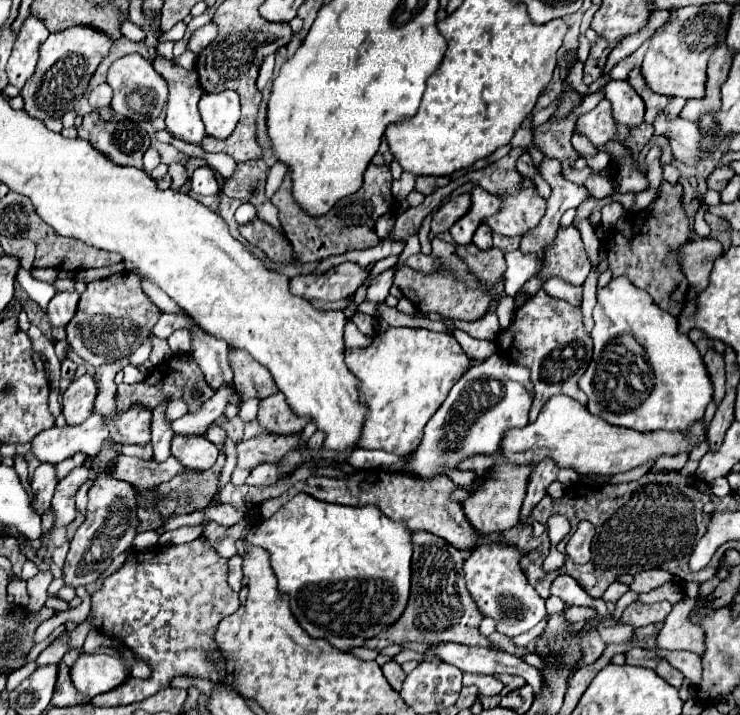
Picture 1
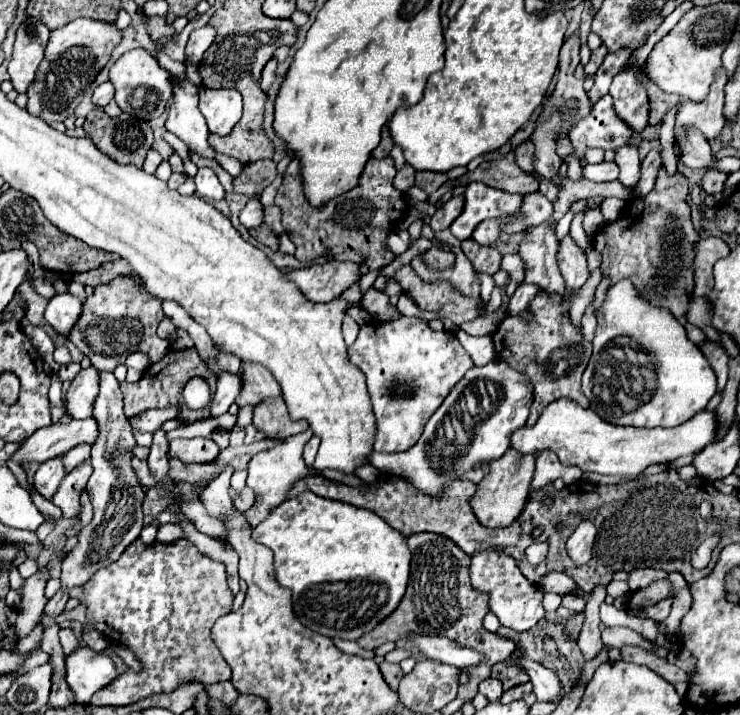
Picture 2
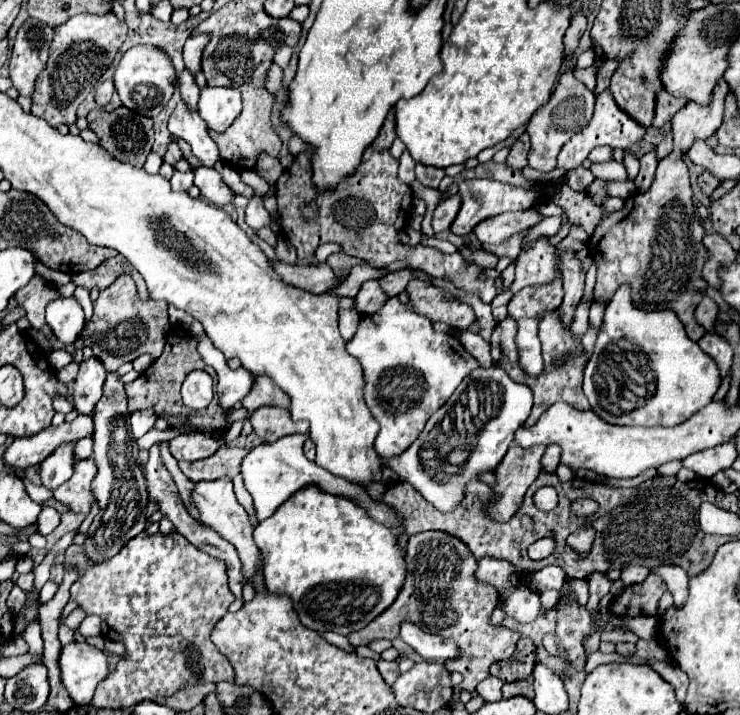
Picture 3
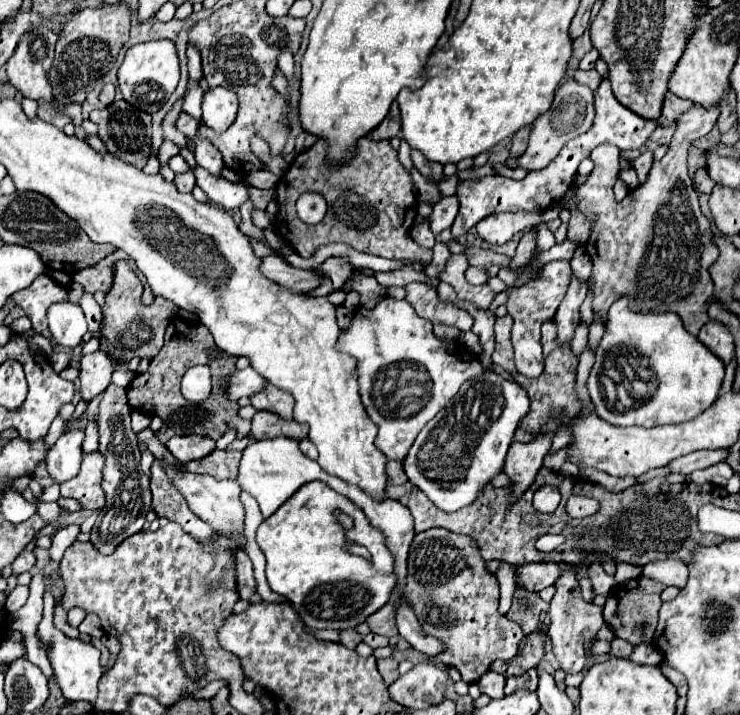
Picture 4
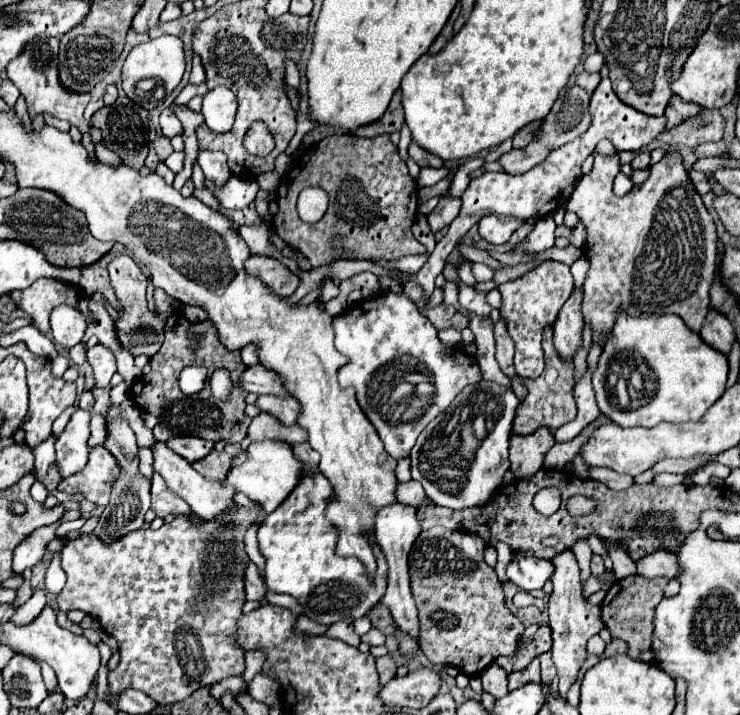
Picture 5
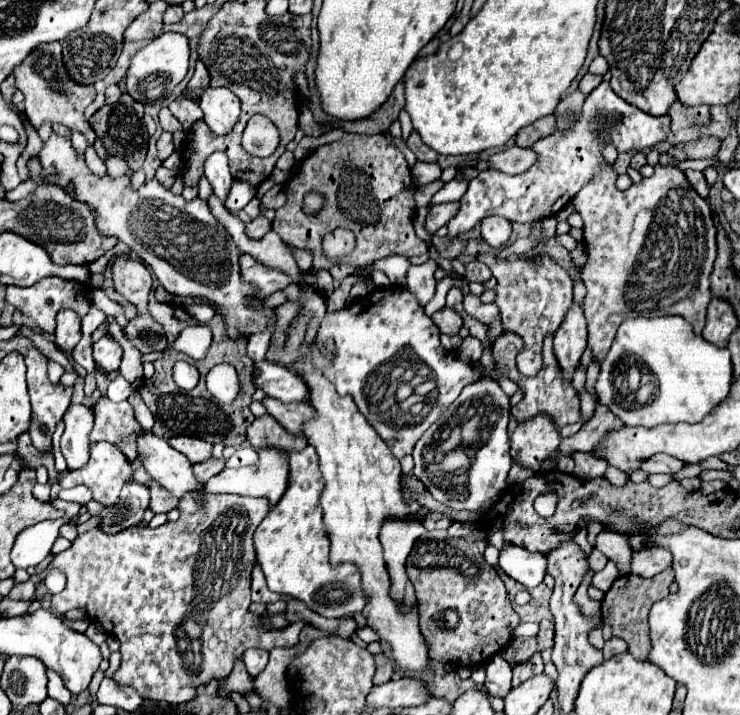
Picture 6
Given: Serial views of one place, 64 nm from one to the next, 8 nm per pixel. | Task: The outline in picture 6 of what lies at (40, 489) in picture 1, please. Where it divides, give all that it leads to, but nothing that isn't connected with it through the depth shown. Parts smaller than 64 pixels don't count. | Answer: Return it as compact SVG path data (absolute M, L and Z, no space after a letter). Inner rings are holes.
M72 404L64 414L66 430L60 440L60 452L66 458L68 470L76 470L84 466L90 458L90 442L88 436L92 432L92 412L82 404Z

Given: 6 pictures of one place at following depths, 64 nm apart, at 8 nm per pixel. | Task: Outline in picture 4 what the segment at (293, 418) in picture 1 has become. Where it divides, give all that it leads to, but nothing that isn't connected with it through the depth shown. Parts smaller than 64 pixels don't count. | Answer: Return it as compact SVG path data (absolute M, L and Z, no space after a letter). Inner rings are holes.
M256 412L252 418L252 436L256 440L272 440L278 436L288 436L302 440L308 436L308 426L294 420L286 420L274 412Z

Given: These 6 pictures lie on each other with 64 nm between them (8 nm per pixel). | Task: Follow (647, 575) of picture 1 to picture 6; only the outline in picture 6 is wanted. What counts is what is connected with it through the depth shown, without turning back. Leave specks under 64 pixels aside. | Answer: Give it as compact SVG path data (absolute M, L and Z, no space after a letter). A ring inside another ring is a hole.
M600 532L596 538L596 548L606 554L616 566L620 574L630 572L630 560L632 560L632 550L628 548L628 538L624 534L616 532Z

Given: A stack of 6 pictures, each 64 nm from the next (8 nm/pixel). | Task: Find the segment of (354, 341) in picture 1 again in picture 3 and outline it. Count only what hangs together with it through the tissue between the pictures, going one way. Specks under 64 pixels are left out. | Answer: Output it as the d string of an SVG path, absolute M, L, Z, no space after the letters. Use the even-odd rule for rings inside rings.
M340 309L338 316L338 325L341 336L344 338L345 342L348 342L349 340L351 340L357 330L361 315L357 312L356 309Z

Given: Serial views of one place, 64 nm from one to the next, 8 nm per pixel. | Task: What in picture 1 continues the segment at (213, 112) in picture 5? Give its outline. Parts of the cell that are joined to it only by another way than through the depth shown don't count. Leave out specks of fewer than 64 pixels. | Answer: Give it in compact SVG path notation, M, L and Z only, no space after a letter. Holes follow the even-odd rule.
M230 90L204 94L200 98L198 112L208 136L228 138L240 120L240 98Z

